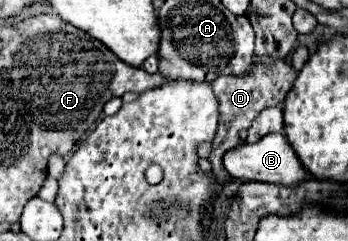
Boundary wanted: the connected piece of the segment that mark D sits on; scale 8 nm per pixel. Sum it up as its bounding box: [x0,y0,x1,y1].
[209,60,297,186]

